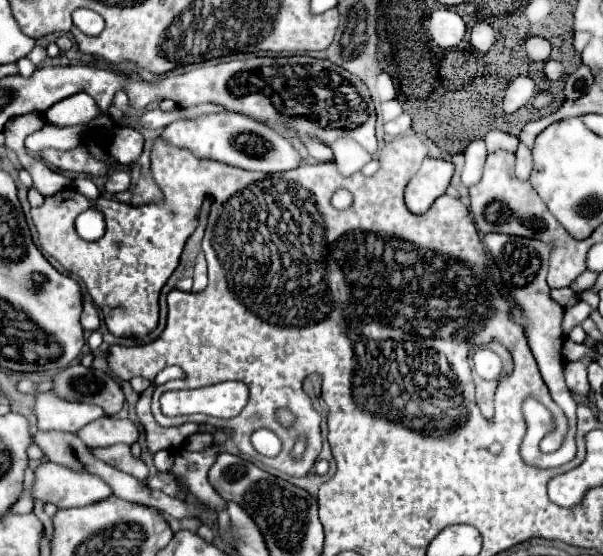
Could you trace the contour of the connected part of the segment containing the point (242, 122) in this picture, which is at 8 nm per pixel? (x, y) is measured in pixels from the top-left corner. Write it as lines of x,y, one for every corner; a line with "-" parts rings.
234,112
206,114
206,116
200,116
194,120
172,122
170,126
164,128
162,138
168,144
192,150
198,158
220,160
220,162
238,166
242,170
274,174
274,172
286,172
286,170
298,168
302,164
300,152
280,132
276,132
274,128
270,128
254,118
234,114

